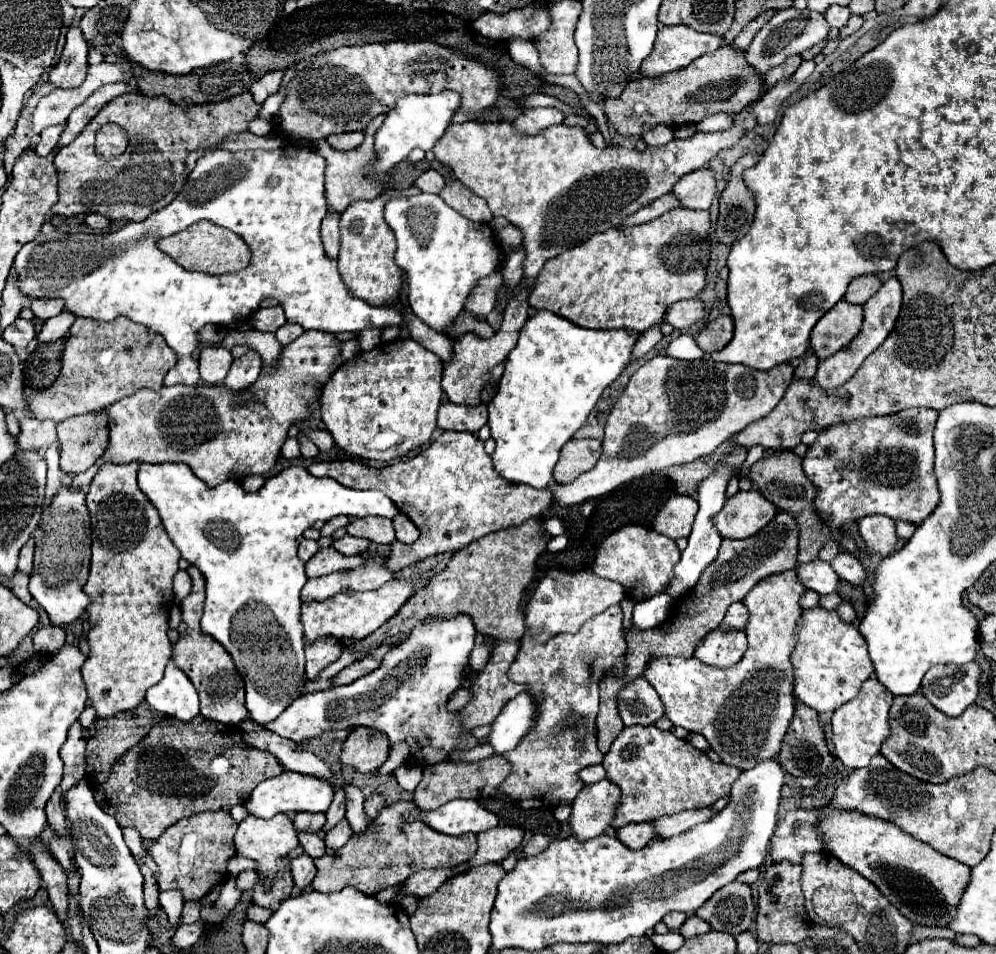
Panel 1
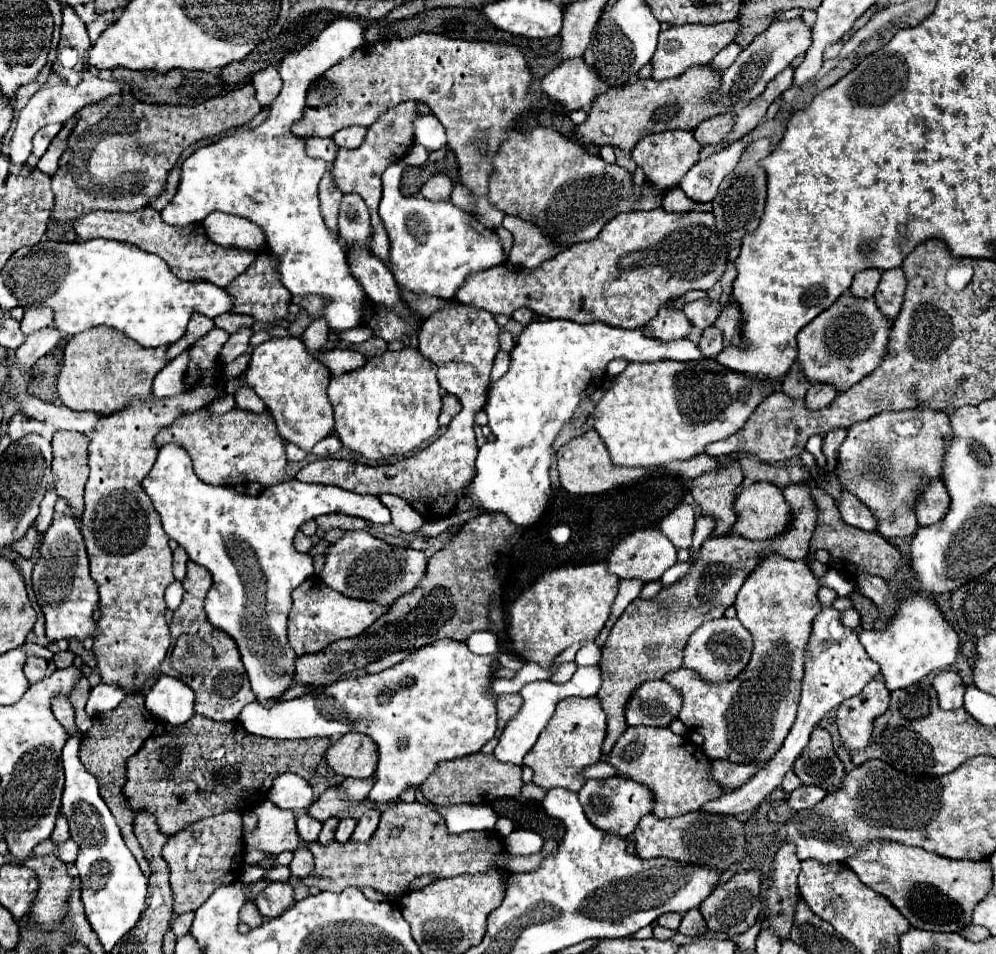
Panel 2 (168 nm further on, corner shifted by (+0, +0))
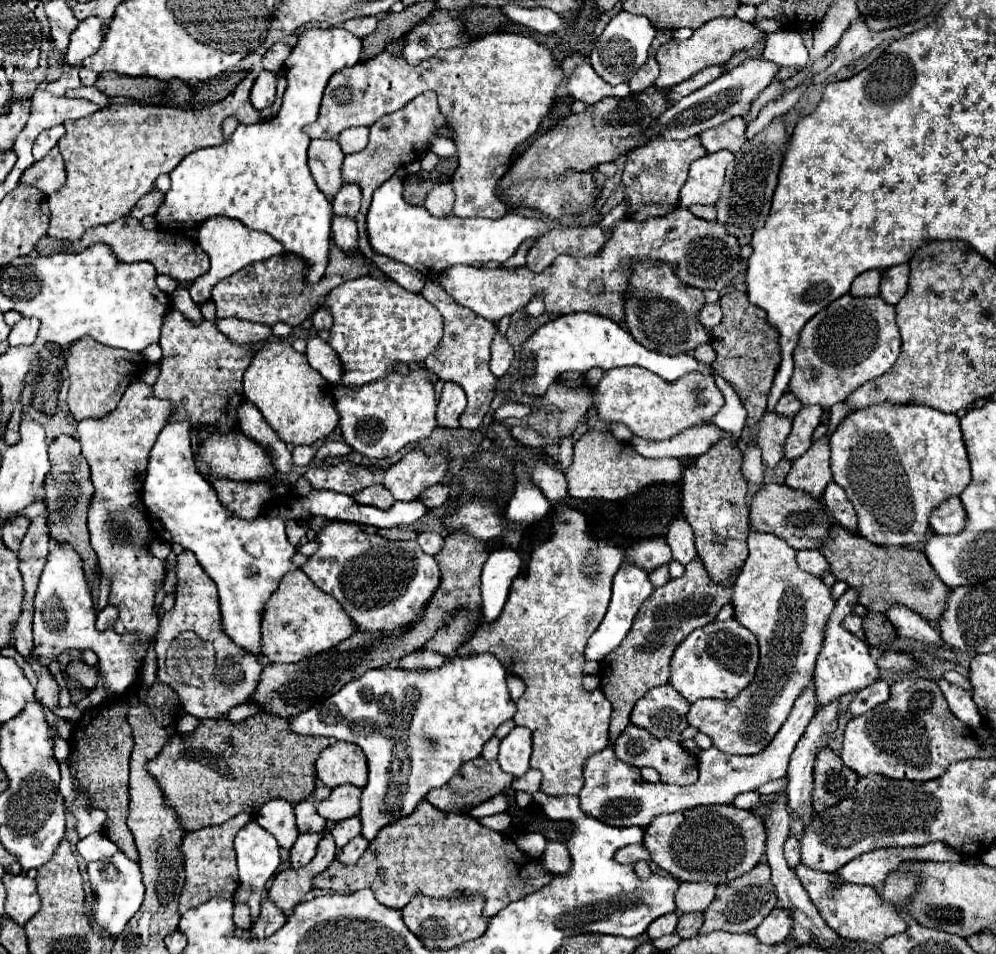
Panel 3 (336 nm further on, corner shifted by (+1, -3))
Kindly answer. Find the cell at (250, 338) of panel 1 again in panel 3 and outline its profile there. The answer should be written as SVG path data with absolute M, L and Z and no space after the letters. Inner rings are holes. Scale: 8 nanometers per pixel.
M268 341L260 347L244 373L244 395L258 407L278 437L292 445L314 445L324 441L338 425L332 385L326 383L326 379L308 365L304 353L294 351L290 343Z

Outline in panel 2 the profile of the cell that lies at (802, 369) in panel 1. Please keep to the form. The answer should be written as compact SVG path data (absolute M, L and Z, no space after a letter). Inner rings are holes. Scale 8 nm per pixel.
M789 372L785 378L783 378L783 384L781 384L781 390L791 396L791 398L803 398L807 388L811 386L811 382L807 380L807 376L803 372Z

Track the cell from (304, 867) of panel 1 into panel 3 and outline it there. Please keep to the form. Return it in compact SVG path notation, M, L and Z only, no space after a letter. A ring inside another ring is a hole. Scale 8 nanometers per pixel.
M328 829L320 831L320 833L300 833L294 847L290 849L290 863L292 867L302 867L306 863L310 863L316 855L316 847L320 843L320 839L328 833Z

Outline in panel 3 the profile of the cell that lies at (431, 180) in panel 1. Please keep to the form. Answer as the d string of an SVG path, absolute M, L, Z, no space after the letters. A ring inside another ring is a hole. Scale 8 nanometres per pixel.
M450 183L434 185L434 189L426 197L424 207L434 217L448 217L448 215L452 215L452 207L454 207L454 191L452 191L452 185Z

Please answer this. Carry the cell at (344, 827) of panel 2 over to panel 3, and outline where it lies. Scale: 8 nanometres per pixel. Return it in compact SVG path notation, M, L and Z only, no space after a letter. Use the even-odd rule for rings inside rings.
M348 817L342 819L334 825L332 829L332 837L336 841L336 847L342 849L350 839L354 839L356 835L360 835L360 817Z

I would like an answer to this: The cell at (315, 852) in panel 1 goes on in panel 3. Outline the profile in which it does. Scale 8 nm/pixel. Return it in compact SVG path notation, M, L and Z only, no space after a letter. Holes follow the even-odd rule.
M304 799L300 803L296 803L294 807L296 811L296 823L298 823L298 831L322 831L326 829L326 819L318 815L314 803L310 799Z

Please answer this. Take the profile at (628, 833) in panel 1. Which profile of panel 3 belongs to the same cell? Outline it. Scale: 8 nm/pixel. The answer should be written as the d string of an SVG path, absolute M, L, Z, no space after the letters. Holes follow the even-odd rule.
M698 805L670 815L658 815L654 823L646 827L644 833L644 845L656 865L678 877L678 881L708 881L714 885L728 883L756 867L764 855L764 843L766 833L762 817L752 811L738 809L734 805Z

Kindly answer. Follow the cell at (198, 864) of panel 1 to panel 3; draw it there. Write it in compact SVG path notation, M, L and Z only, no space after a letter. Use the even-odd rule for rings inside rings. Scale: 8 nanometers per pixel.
M238 813L236 817L224 821L222 825L202 827L198 831L188 831L182 841L184 853L184 867L186 867L186 883L180 895L180 913L194 909L206 903L212 897L232 899L238 889L238 869L236 869L236 851L234 851L234 837L236 833L252 821L252 813Z

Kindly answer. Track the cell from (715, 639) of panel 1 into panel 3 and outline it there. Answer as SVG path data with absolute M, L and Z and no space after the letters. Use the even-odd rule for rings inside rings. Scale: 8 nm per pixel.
M734 617L728 621L712 621L694 629L672 655L670 685L678 689L690 703L698 699L734 699L744 687L754 681L758 667L758 641Z

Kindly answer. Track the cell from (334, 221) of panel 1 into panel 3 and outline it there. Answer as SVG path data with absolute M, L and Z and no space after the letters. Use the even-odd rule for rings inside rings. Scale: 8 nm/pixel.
M312 139L308 147L308 167L318 185L318 189L328 197L334 195L342 187L342 161L344 153L336 139Z

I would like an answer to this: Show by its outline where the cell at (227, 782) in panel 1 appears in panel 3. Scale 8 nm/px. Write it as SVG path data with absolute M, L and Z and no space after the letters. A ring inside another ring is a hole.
M258 711L240 723L230 723L226 719L202 719L194 733L176 733L170 743L172 745L166 745L158 757L148 763L148 771L158 779L168 805L176 809L184 829L194 831L208 825L220 825L242 811L258 813L260 807L272 799L284 799L296 805L310 797L316 783L314 763L322 749L330 745L330 739L298 735L290 729L288 719L274 717L268 711Z

